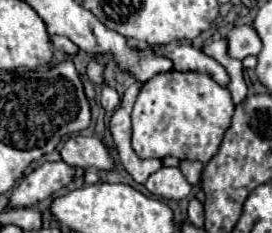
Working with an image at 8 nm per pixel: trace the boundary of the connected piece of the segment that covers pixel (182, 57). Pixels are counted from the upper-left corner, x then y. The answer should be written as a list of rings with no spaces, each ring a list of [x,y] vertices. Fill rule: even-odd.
[[[179,45],[167,57],[175,63],[175,67],[173,67],[175,71],[205,73],[205,75],[209,75],[213,81],[217,81],[223,87],[229,83],[227,71],[213,57],[209,57],[207,53],[203,53],[201,49],[193,47],[193,45]]]

